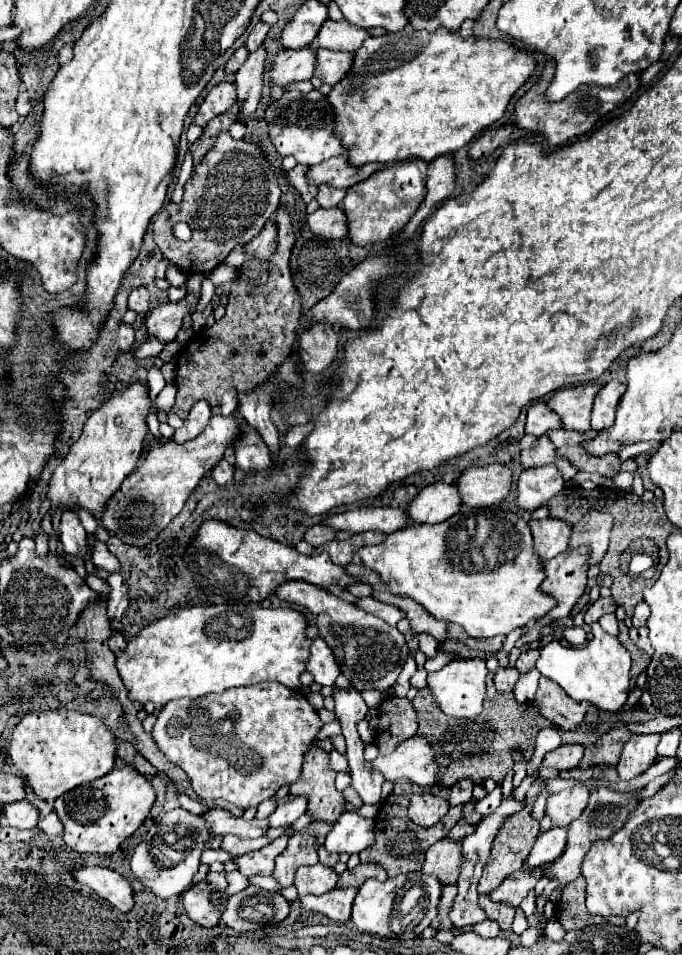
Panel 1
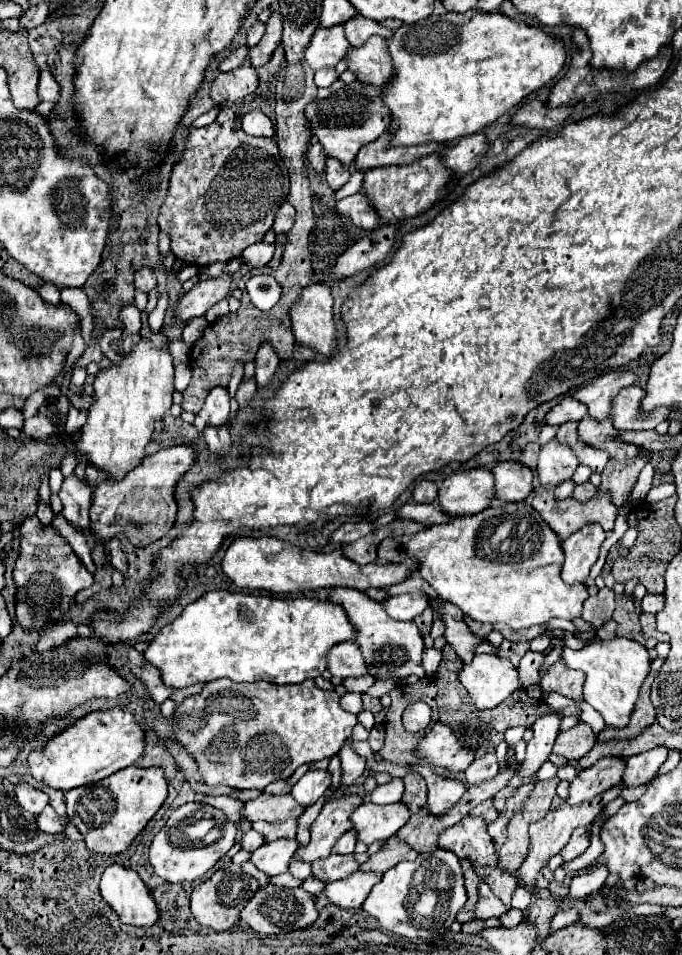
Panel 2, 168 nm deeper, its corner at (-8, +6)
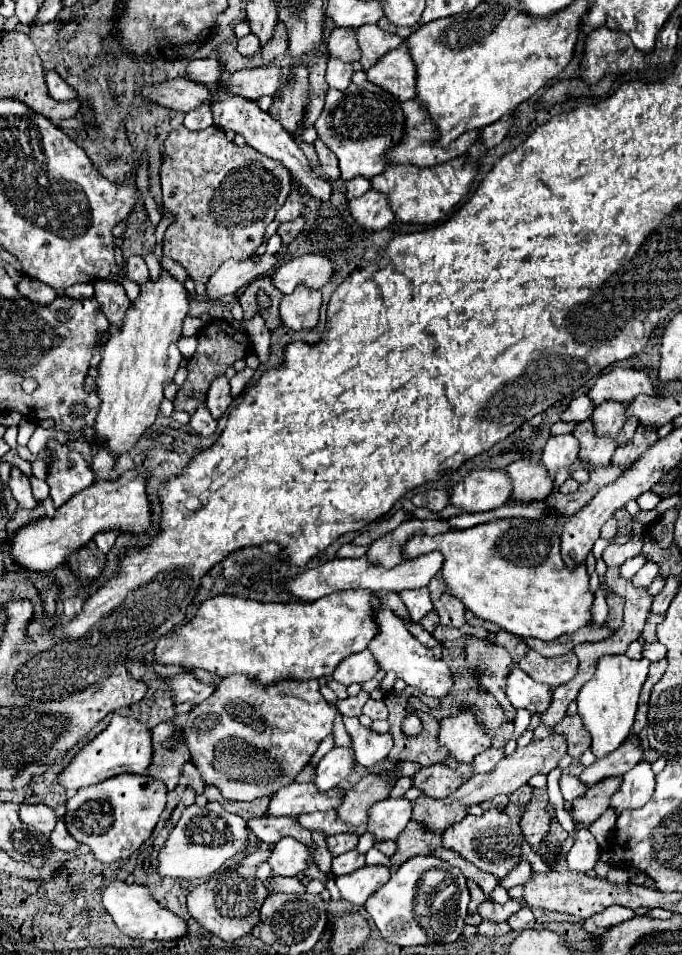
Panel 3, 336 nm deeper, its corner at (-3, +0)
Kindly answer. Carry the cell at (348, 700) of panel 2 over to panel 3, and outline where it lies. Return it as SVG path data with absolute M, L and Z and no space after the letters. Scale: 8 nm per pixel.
M344 715L344 727L352 737L352 749L356 755L356 763L364 767L372 767L380 763L392 749L392 737L388 733L386 735L372 733L370 729L360 725L358 717Z

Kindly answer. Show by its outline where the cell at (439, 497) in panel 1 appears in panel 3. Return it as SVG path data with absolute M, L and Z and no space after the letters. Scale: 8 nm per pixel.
M478 469L458 481L450 493L450 505L464 513L478 513L502 507L510 501L510 479L504 471Z

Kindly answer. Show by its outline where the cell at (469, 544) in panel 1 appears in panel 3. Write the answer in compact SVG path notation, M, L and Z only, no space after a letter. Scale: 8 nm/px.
M500 519L434 537L416 535L402 545L404 559L412 559L430 551L440 551L444 557L440 575L448 587L448 593L460 599L476 617L492 621L512 635L552 641L564 633L574 633L590 621L590 605L594 595L588 589L586 565L578 565L578 569L568 569L564 565L560 557L560 537L544 519Z

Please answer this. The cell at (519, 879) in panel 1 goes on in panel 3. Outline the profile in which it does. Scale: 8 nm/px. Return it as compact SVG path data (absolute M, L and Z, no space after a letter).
M610 777L606 781L596 783L586 791L586 795L578 797L572 801L572 809L568 811L572 821L578 825L590 827L608 807L610 807L610 797L614 791L620 787L622 777Z

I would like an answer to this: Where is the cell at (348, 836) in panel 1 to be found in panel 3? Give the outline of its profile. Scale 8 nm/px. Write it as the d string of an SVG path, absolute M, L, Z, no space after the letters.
M384 799L380 803L376 803L370 811L368 811L368 833L374 835L376 841L388 841L388 839L396 839L398 833L408 825L412 815L412 803L408 799Z

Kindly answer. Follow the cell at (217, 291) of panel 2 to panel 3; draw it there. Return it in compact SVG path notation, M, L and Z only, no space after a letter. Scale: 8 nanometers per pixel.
M262 255L258 263L246 261L226 261L206 283L206 299L218 301L224 295L234 295L240 287L246 287L260 275L266 275L276 263L276 255Z

